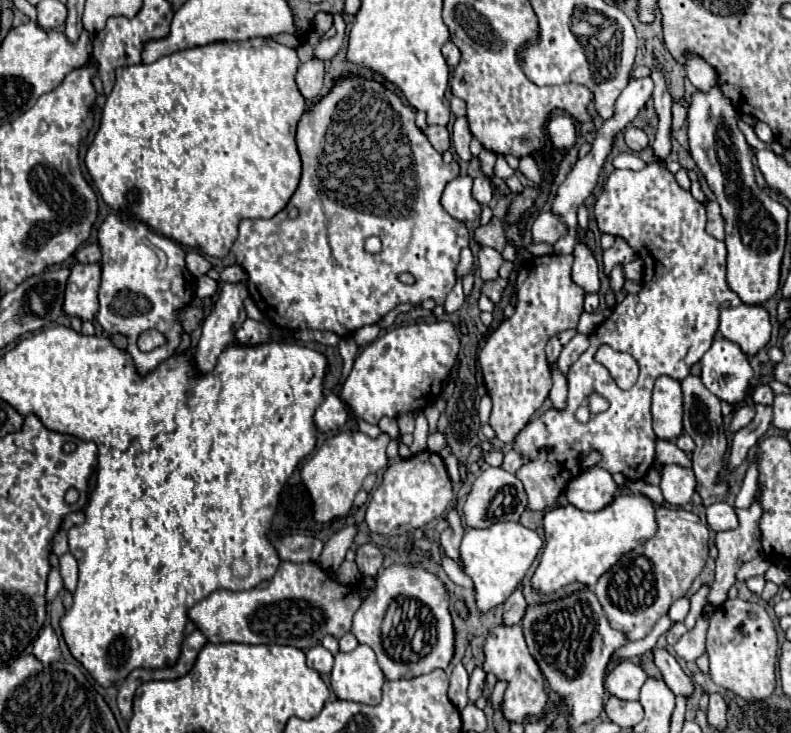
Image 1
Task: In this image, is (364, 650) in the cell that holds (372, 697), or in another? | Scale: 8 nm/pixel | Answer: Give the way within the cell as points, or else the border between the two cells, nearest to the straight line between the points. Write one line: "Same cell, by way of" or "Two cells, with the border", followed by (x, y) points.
Same cell, by way of (365, 682)

